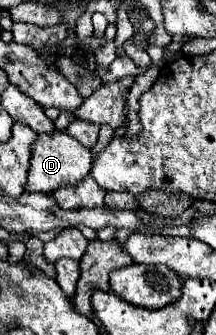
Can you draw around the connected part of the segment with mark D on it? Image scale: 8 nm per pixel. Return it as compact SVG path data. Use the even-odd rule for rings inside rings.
M55 131L53 135L41 133L31 143L31 167L27 173L25 191L33 193L53 193L57 187L79 183L91 173L91 151L69 137L65 131Z

